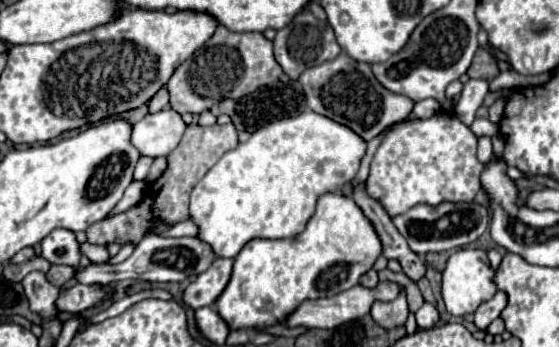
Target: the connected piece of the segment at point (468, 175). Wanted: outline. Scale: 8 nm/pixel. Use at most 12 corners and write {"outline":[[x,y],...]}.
{"outline":[[451,112],[397,124],[365,188],[391,218],[471,202],[483,164]]}

